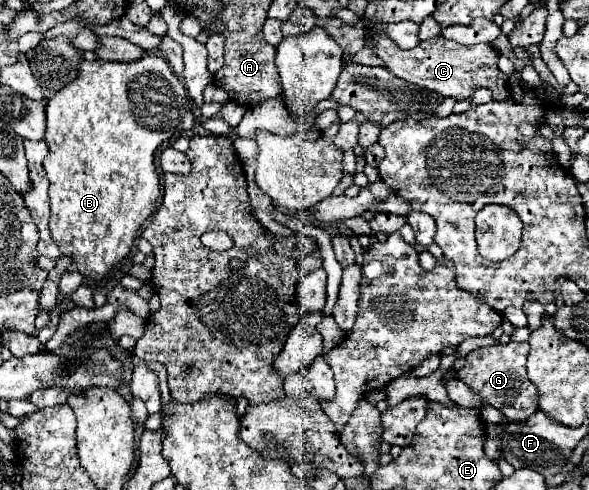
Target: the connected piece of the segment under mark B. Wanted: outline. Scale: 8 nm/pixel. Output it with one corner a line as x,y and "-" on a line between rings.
151,52
135,62
83,60
77,78
49,98
45,130
49,156
43,160
43,168
51,182
49,228
59,250
73,258
69,270
77,270
87,278
99,280
131,252
137,230
151,216
159,198
155,152
163,142
181,136
193,126
193,102
185,84
169,68
165,58

